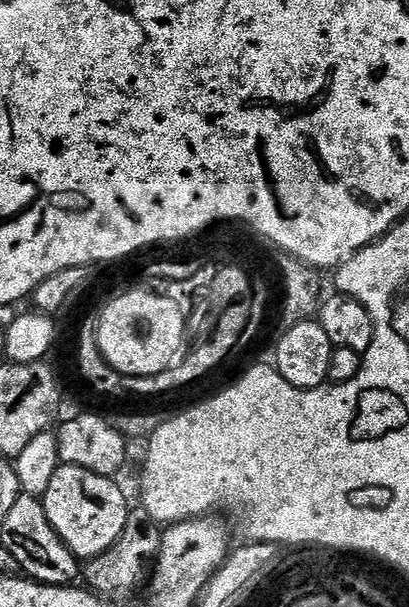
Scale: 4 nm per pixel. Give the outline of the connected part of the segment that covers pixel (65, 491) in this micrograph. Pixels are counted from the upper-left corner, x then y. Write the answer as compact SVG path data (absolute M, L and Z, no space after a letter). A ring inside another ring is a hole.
M59 464L56 475L52 475L52 483L48 483L48 491L40 500L48 515L48 523L52 523L56 535L60 535L62 542L72 550L75 557L89 559L108 551L108 547L112 547L120 537L120 531L124 531L131 506L126 505L126 497L116 482L117 480L75 465Z

